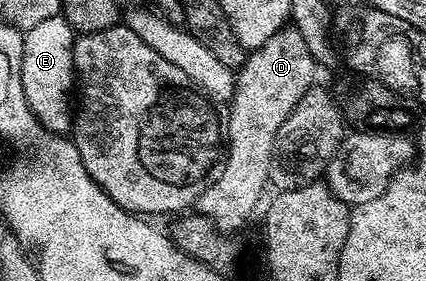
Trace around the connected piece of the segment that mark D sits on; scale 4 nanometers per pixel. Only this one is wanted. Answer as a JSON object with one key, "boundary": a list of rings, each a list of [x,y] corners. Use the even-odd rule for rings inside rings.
{"boundary":[[[286,27],[271,35],[263,47],[252,50],[246,56],[243,68],[236,70],[237,86],[233,100],[227,105],[227,133],[231,140],[227,145],[223,175],[207,187],[195,204],[222,233],[236,234],[236,229],[243,228],[252,219],[269,185],[269,164],[275,135],[299,99],[313,88],[317,69],[319,62],[313,58],[311,51],[307,51],[303,35],[299,35],[295,28]]]}

